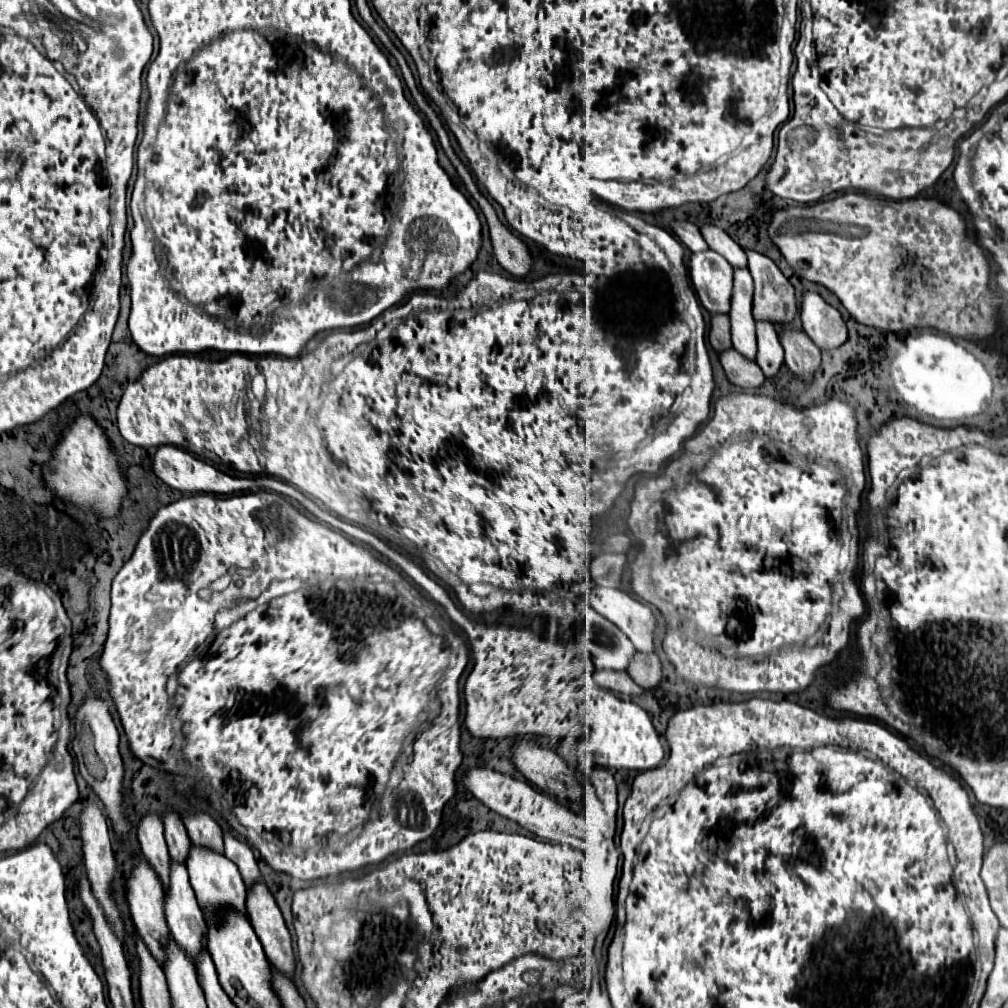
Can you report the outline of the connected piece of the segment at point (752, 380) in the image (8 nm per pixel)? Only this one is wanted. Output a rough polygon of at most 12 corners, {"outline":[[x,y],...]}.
{"outline":[[735,348],[719,354],[729,382],[759,388],[765,380],[755,360]]}

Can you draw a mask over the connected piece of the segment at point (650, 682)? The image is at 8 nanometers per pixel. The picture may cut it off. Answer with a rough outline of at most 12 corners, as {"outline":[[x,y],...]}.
{"outline":[[637,652],[627,674],[641,688],[657,688],[661,662],[655,654]]}

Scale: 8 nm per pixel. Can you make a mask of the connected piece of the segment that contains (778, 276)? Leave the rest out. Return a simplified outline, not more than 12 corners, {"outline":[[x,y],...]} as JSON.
{"outline":[[745,248],[753,316],[791,324],[793,286],[771,258]]}

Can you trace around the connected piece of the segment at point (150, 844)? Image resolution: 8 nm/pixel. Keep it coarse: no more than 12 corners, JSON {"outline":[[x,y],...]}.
{"outline":[[155,812],[137,822],[143,856],[169,880],[169,852],[163,822]]}

